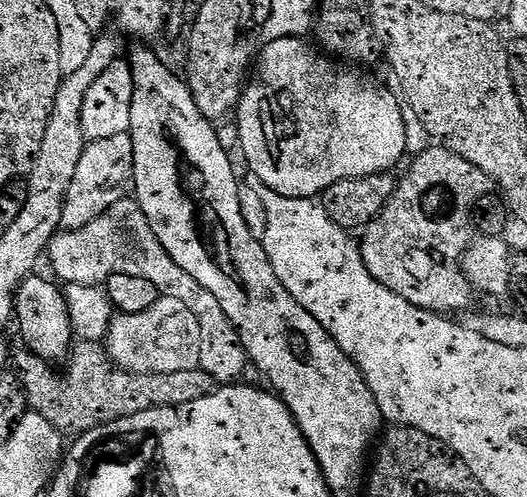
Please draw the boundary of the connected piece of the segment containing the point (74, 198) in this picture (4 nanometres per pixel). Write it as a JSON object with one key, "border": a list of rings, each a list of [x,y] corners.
{"border":[[[129,133],[89,142],[80,155],[72,187],[68,187],[68,195],[64,199],[61,228],[69,231],[88,227],[88,223],[104,215],[108,207],[112,207],[112,203],[123,200],[131,192],[133,183],[134,148]]]}

